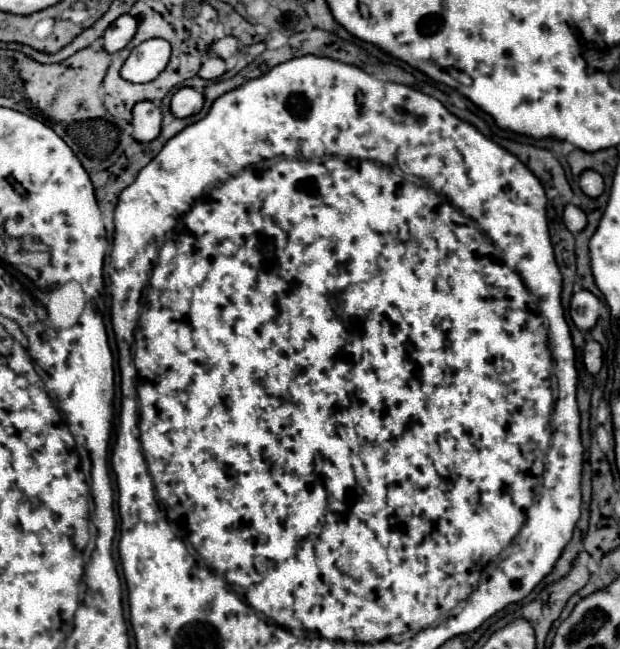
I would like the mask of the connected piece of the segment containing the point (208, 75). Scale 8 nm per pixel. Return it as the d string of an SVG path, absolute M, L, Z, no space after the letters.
M207 56L203 58L203 66L199 70L199 76L205 80L215 80L227 72L227 64L219 56Z

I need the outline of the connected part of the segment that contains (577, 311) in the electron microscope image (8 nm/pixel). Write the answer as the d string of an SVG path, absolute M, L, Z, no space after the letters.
M577 290L571 296L571 320L583 332L591 330L599 318L599 298L589 290Z

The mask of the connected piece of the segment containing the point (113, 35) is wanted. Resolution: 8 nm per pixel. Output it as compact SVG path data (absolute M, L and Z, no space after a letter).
M123 14L119 16L109 28L107 32L103 34L103 46L107 52L119 52L123 50L131 38L135 36L135 30L137 30L137 22L135 18L131 18L131 14Z

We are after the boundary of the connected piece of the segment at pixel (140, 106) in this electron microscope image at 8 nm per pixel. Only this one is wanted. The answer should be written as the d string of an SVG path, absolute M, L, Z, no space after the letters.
M137 102L133 108L133 136L139 142L151 142L161 132L161 106L157 102Z

